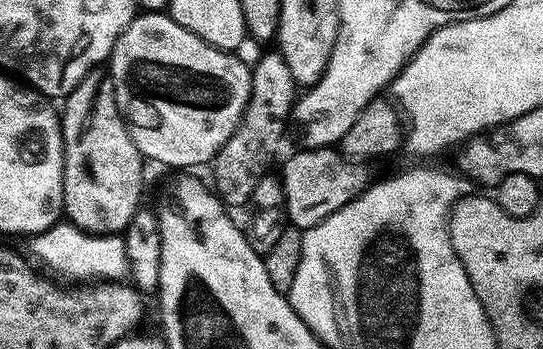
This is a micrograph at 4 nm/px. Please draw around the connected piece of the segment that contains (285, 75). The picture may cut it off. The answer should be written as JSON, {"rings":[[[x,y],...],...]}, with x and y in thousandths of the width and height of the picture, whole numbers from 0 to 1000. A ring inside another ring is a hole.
{"rings":[[[499,143],[460,186],[462,278],[440,341],[440,358],[403,424],[392,461],[396,527],[392,547],[420,599],[446,599],[460,573],[460,556],[484,504],[494,501],[499,467],[514,436],[514,410],[521,401],[536,341],[536,312],[547,284],[547,244],[525,166],[512,143]]]}

